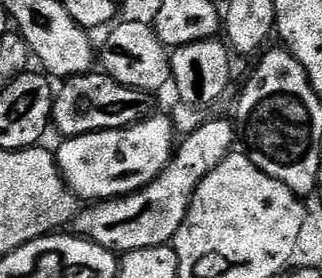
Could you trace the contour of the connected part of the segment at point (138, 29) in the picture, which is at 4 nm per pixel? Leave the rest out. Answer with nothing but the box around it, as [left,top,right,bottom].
[97,19,172,95]

